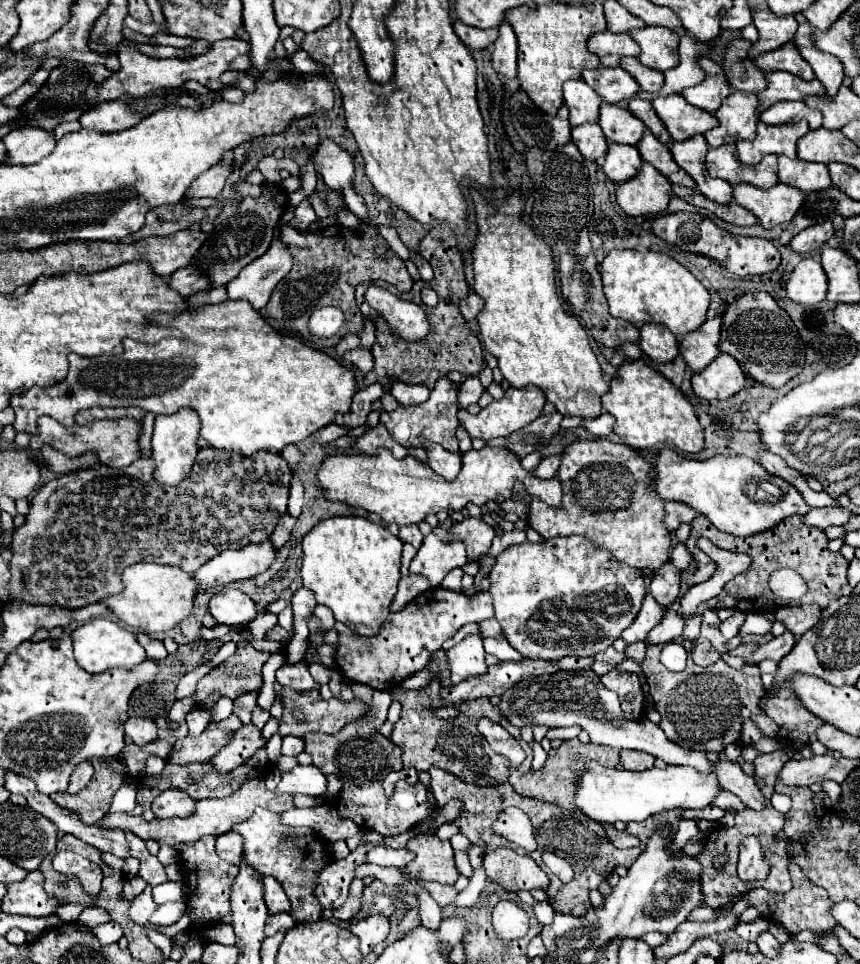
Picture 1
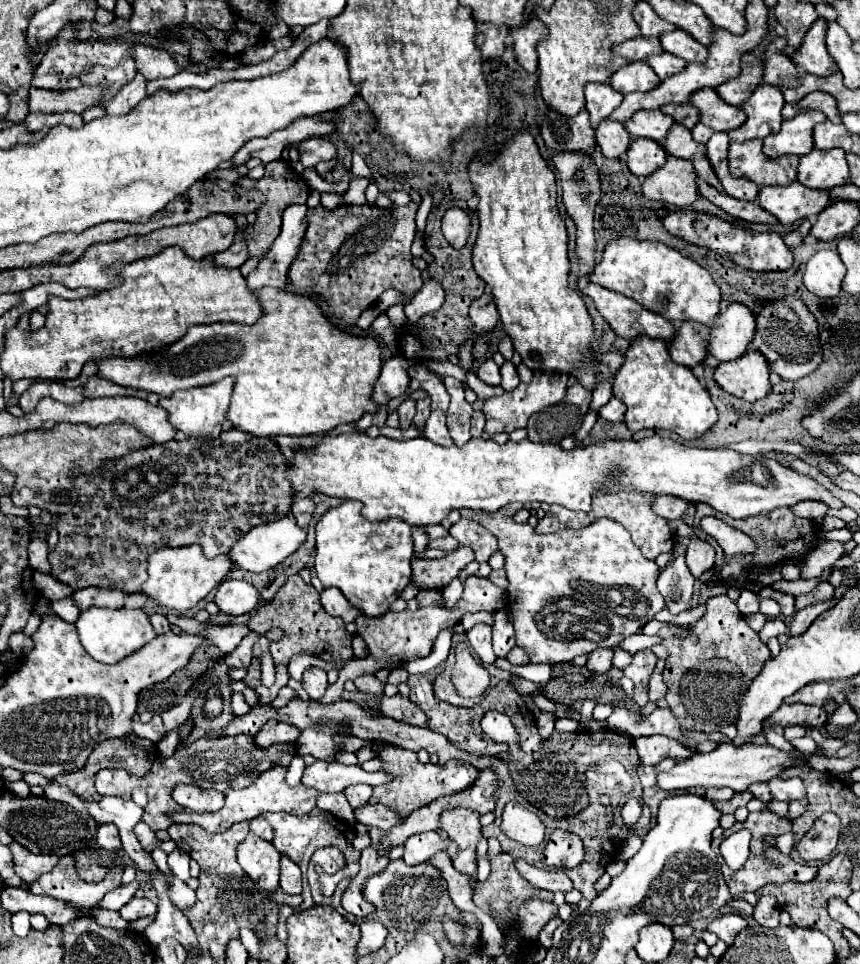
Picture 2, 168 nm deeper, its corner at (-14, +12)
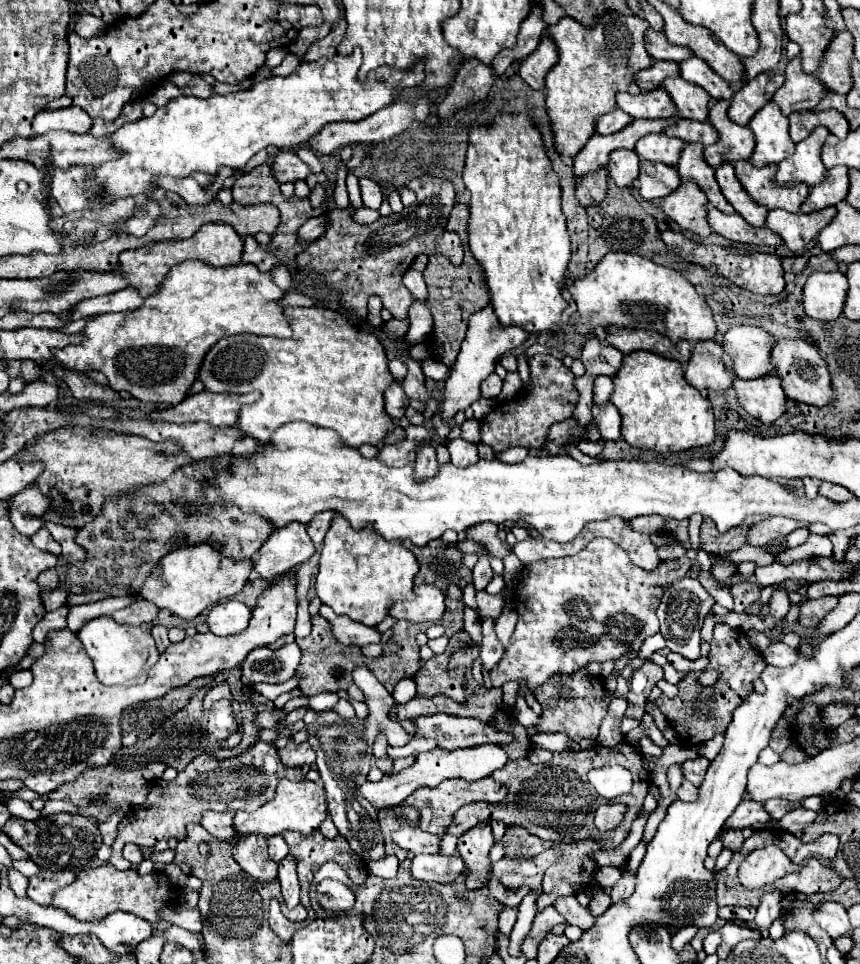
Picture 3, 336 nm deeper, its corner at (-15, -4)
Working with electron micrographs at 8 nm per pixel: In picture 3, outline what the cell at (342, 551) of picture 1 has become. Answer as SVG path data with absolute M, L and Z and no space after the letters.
M336 516L332 520L332 526L324 538L322 556L320 556L320 572L316 576L316 594L322 600L322 604L330 606L336 614L348 616L354 622L360 622L364 626L376 626L388 616L388 608L396 600L408 600L412 598L412 580L418 574L418 562L416 556L402 546L400 540L384 540L382 536L376 536L372 528L362 528L360 532L352 530L348 520L342 516Z

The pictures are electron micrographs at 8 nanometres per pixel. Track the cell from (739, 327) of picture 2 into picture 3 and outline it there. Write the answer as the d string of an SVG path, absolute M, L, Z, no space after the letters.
M734 326L724 334L722 346L732 356L738 378L762 378L774 370L770 354L776 338L762 328Z

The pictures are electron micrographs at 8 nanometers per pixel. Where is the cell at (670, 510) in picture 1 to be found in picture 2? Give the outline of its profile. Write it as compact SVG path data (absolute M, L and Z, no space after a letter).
M657 496L653 502L655 514L659 514L667 520L681 520L689 506L691 506L691 502L679 500L677 496Z

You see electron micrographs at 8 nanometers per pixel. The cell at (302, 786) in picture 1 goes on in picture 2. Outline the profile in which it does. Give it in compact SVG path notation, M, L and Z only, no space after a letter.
M315 760L311 766L305 768L303 774L303 784L319 792L341 792L357 782L377 786L389 780L391 776L385 772L365 772L361 766L345 766L339 762L325 762L325 760Z

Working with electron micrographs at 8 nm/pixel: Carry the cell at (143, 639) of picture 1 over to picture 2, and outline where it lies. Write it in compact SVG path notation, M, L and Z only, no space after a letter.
M153 614L153 616L151 616L151 624L153 624L153 628L155 628L157 634L167 634L167 632L171 630L169 620L167 620L163 614Z

